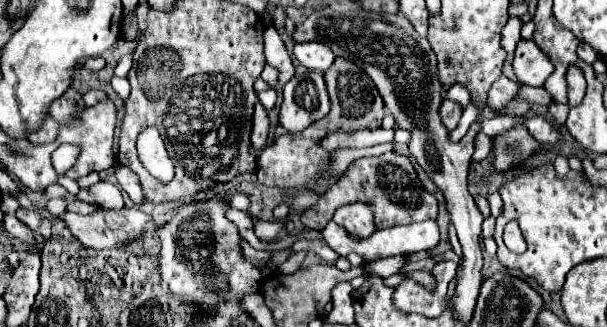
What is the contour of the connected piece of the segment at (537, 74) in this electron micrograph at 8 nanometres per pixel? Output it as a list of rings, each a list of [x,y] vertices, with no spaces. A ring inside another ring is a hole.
[[[519,40],[513,58],[513,72],[521,84],[543,86],[547,76],[553,72],[553,64],[537,48],[533,40]]]

